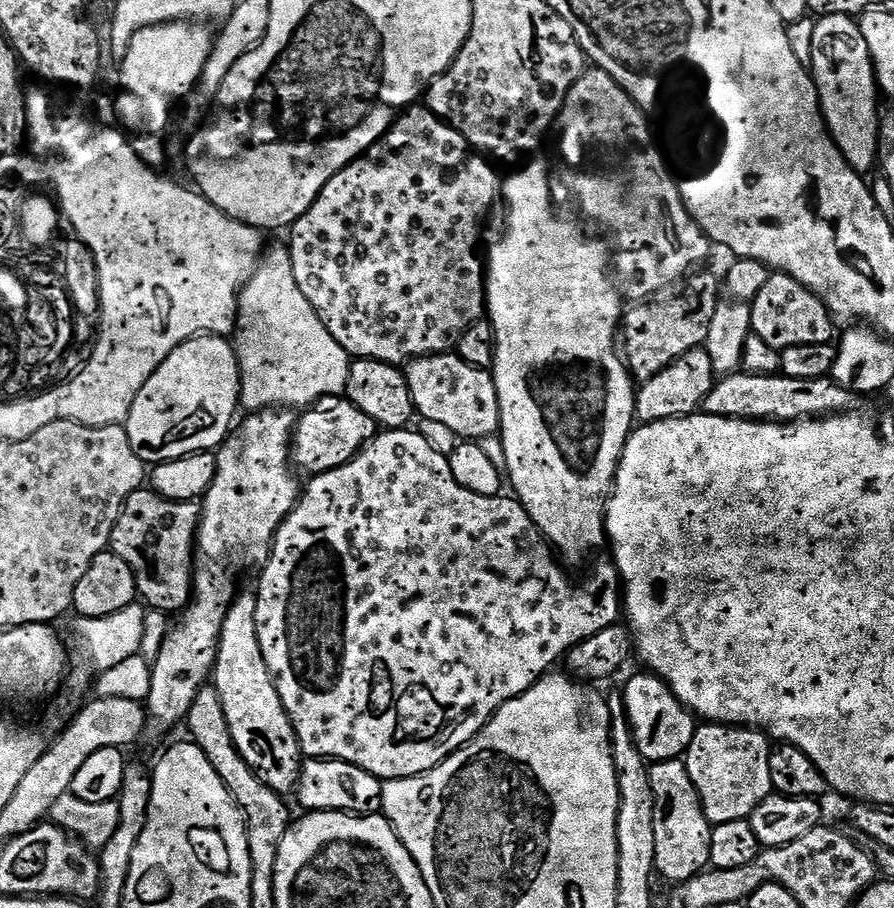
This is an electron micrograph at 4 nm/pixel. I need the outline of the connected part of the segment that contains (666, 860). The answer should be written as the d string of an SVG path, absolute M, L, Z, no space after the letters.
M683 759L663 760L649 767L650 786L654 794L654 858L659 879L669 880L669 885L675 886L694 878L711 865L710 838L713 825L706 818L704 807L700 801L694 782L690 782L690 774L686 770Z

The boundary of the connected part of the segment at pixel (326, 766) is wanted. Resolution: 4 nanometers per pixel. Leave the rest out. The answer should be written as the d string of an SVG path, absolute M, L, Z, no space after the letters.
M308 758L300 770L298 797L305 813L347 812L349 814L376 814L381 811L384 785L380 777L354 766L350 762L327 758Z

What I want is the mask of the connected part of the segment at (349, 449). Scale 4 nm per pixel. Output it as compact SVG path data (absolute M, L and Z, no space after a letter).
M347 398L318 400L296 421L292 459L301 473L308 472L309 477L319 476L322 472L351 462L377 434L378 425L374 418L370 418L370 414L362 414L362 410L358 410L358 406L354 406Z

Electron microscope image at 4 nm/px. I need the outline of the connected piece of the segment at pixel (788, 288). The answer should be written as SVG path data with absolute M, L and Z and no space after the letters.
M785 272L772 274L766 286L752 299L752 331L767 346L783 350L790 346L832 344L834 321L827 306L812 291Z

